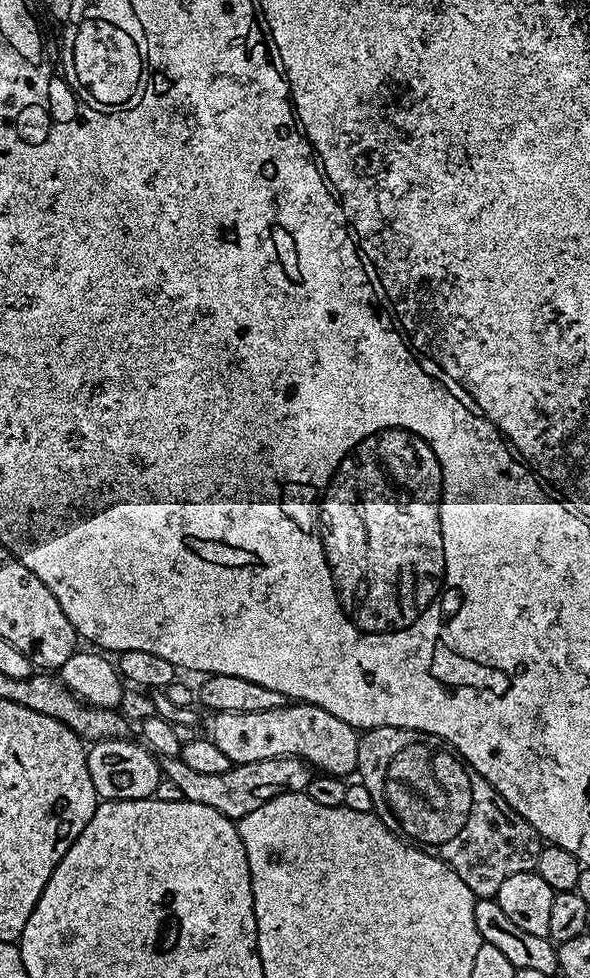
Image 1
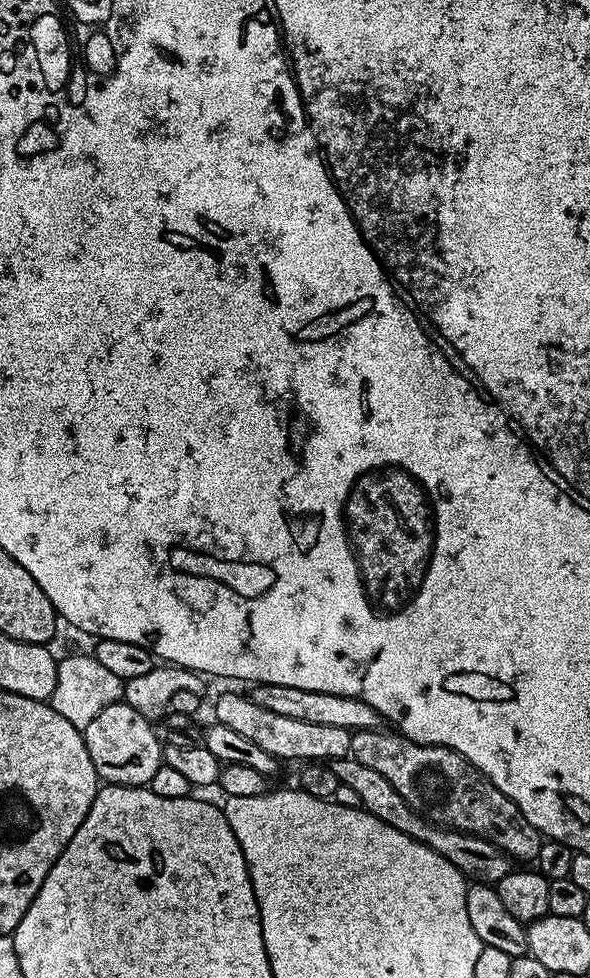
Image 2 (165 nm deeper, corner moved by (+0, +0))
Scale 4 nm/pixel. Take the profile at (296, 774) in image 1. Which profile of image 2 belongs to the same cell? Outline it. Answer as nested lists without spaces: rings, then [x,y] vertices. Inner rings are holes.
[[[351,755],[331,761],[330,767],[334,770],[334,775],[338,777],[340,784],[350,786],[350,790],[358,794],[360,807],[365,812],[374,814],[374,818],[382,818],[382,822],[394,826],[394,830],[402,830],[402,834],[442,854],[442,858],[449,860],[469,881],[495,886],[502,878],[506,878],[506,874],[514,871],[512,857],[507,856],[501,848],[494,846],[489,840],[481,836],[471,836],[469,832],[457,832],[454,828],[446,828],[424,819],[409,806],[406,798],[402,798],[402,794],[398,794],[398,790],[394,790],[394,786],[390,786],[390,782],[386,782],[386,778],[382,778],[382,774],[378,774],[378,770],[370,770],[370,766],[362,766],[362,762],[352,759]]]

